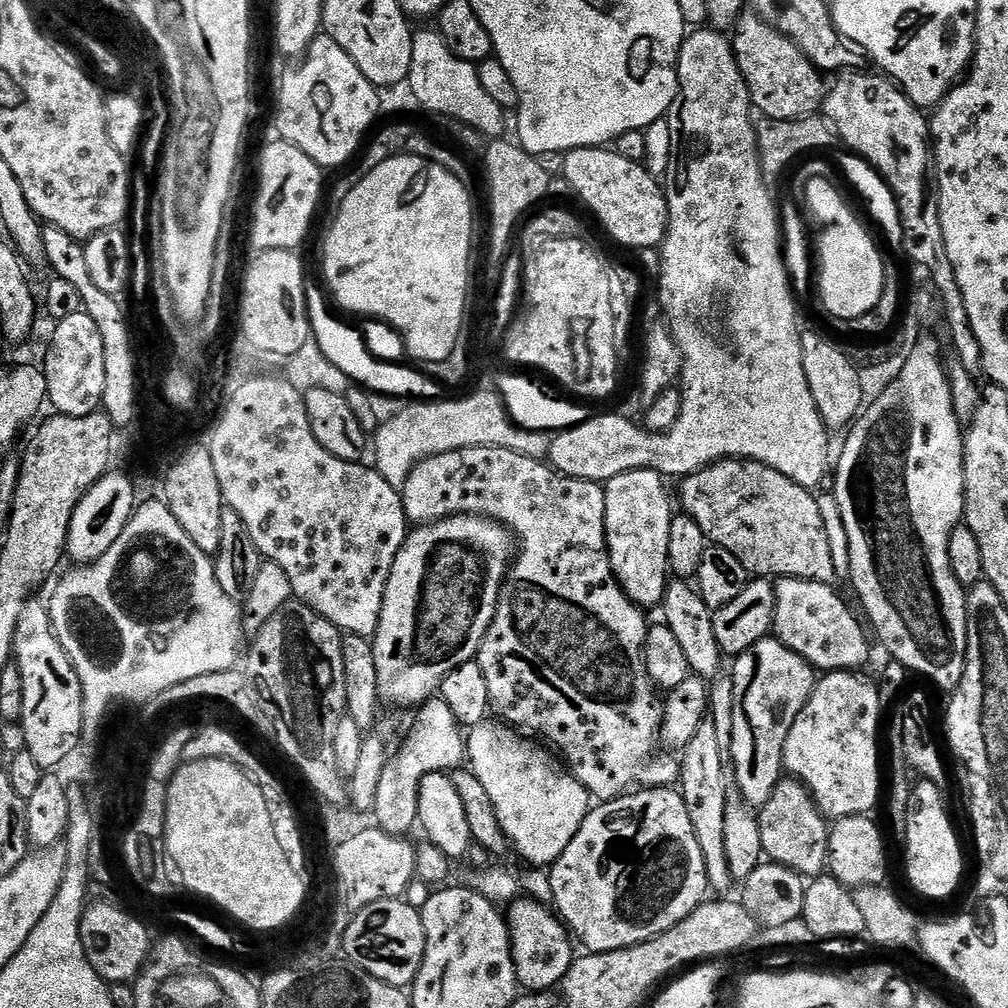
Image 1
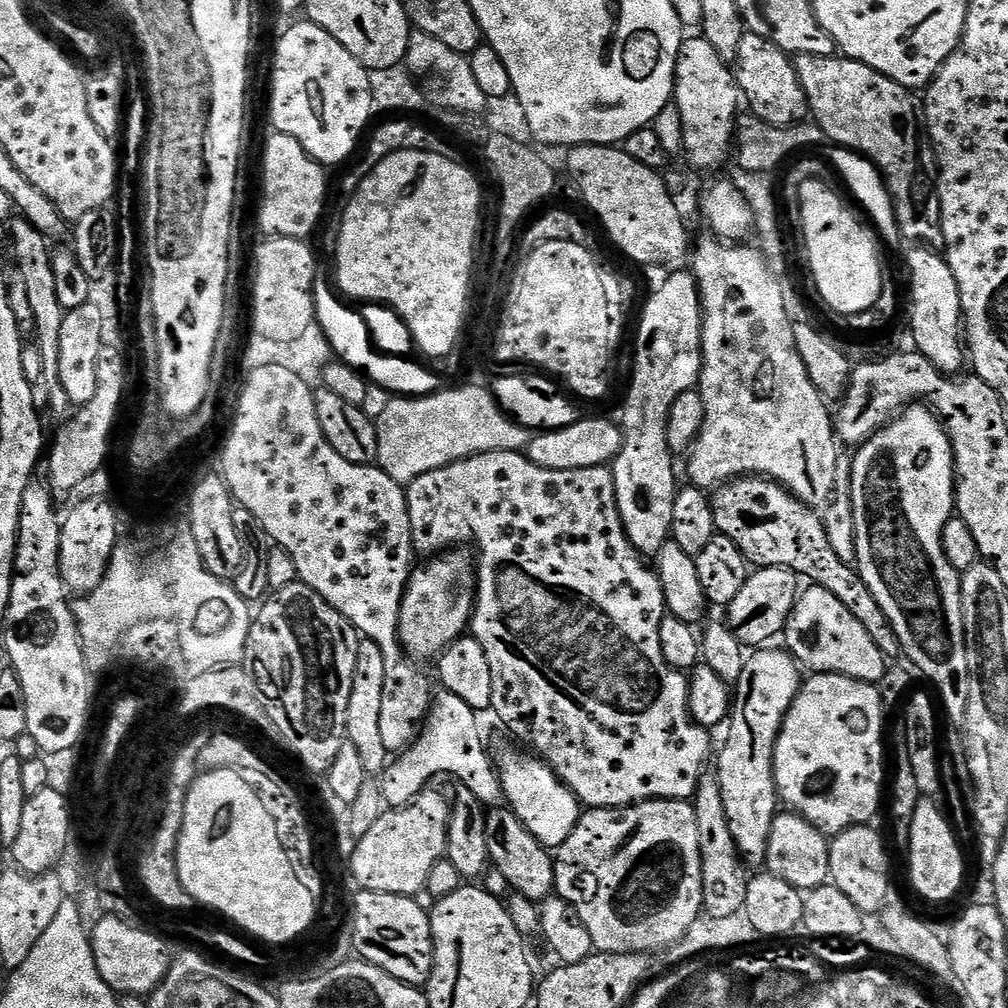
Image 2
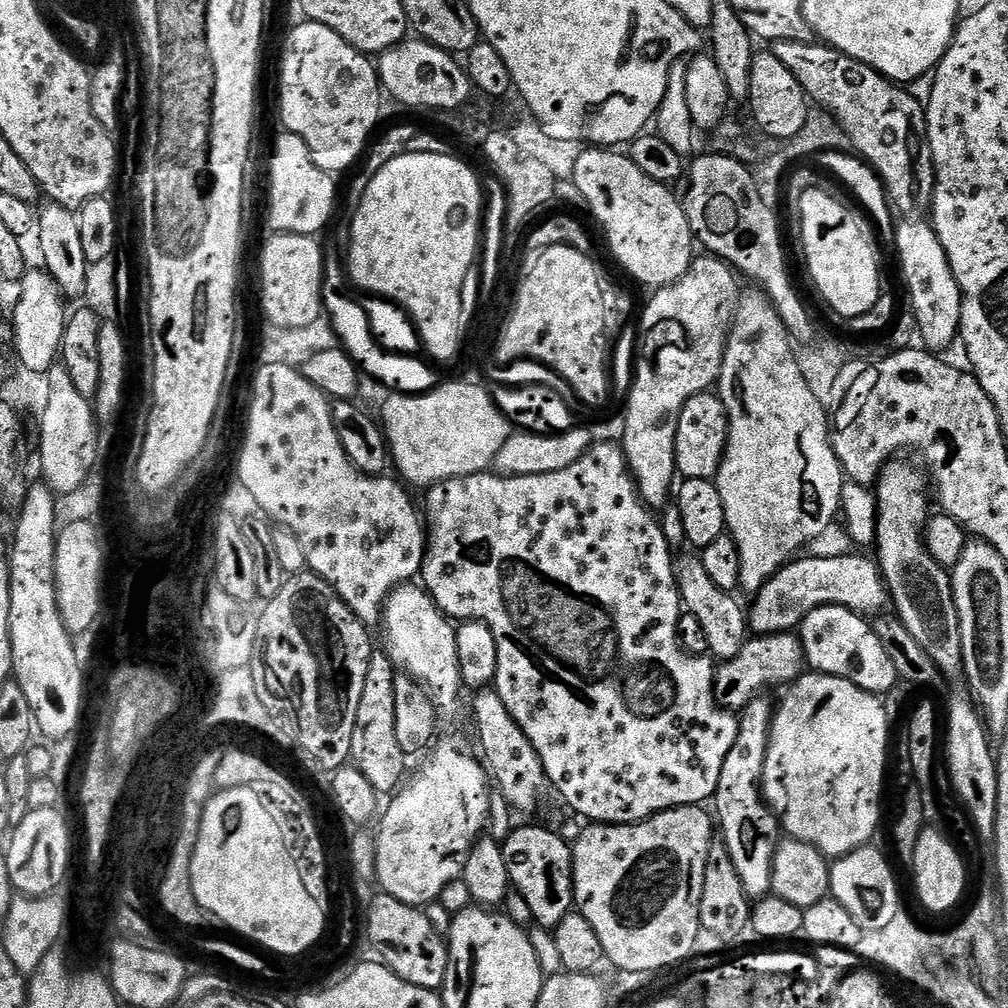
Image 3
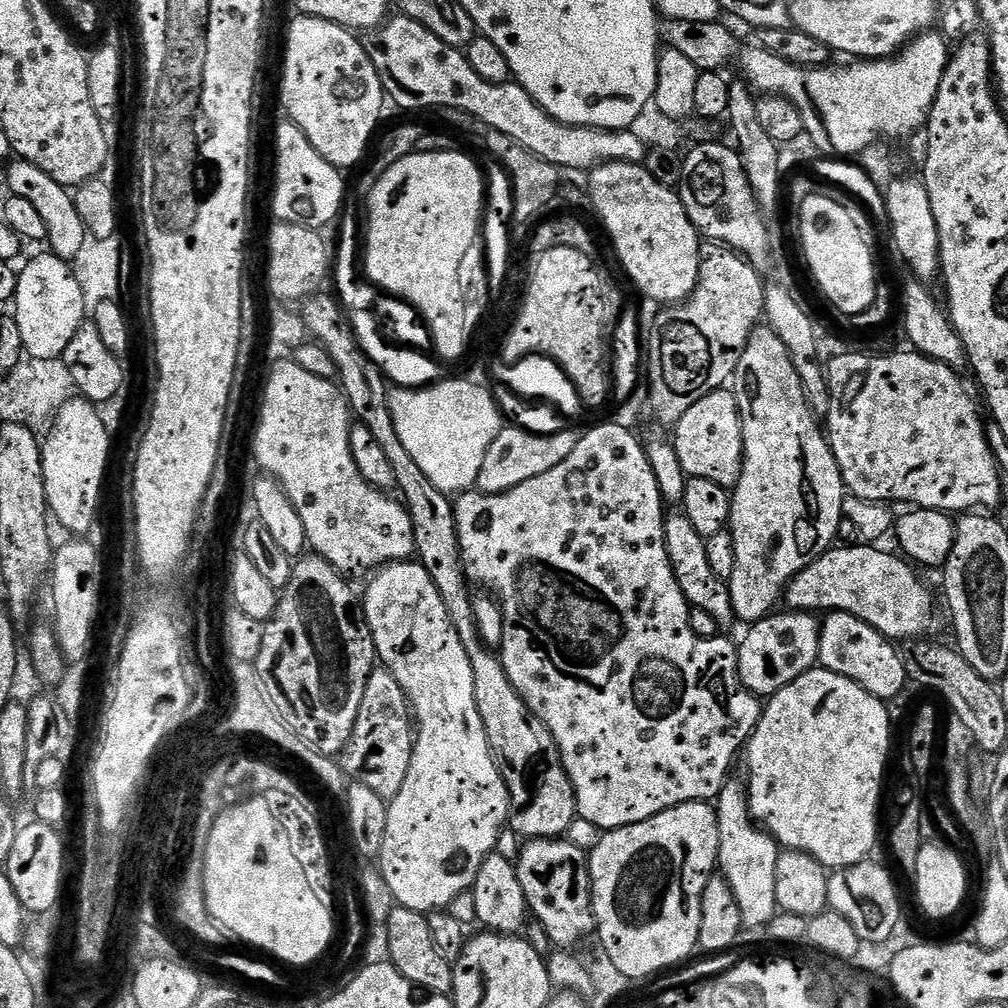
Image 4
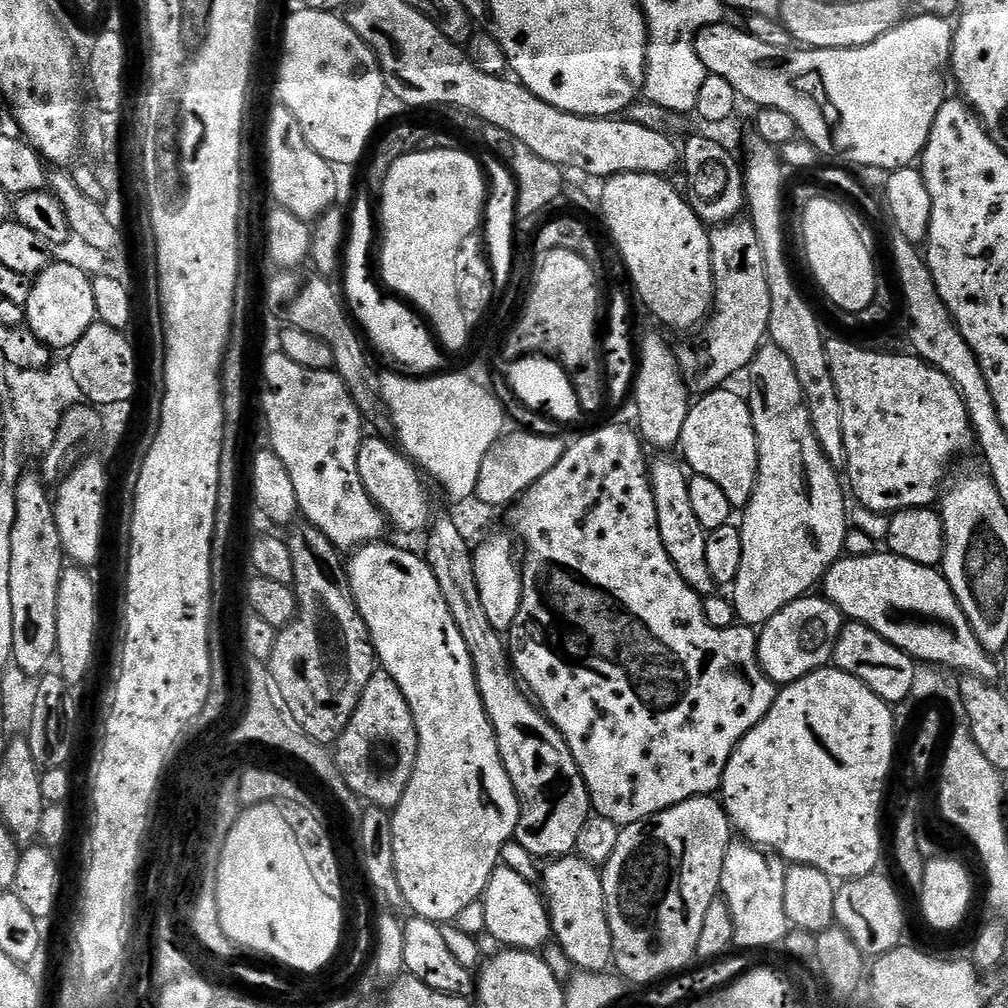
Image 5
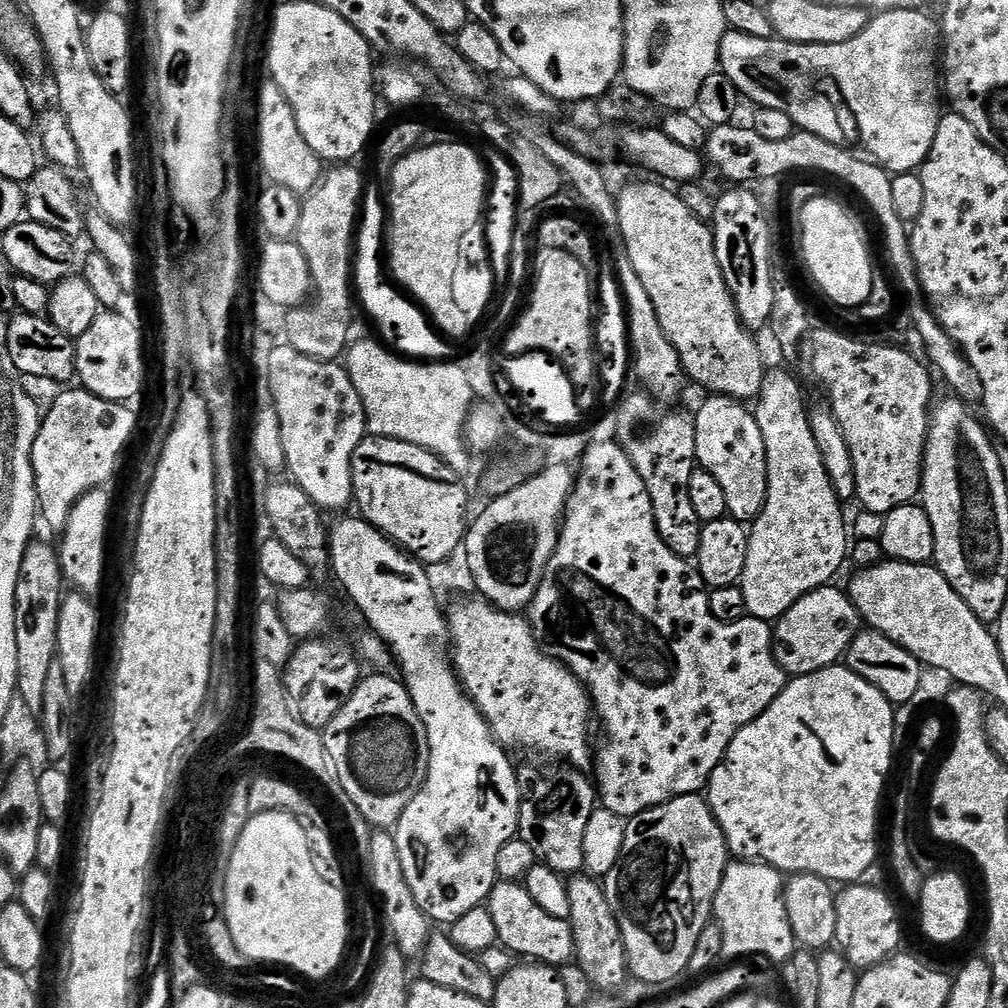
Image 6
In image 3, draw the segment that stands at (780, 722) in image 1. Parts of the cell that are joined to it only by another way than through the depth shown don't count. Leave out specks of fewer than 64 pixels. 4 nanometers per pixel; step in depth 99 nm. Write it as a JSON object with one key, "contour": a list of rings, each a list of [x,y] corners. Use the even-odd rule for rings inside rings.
{"contour":[[[764,698],[752,700],[739,713],[738,738],[734,738],[730,754],[726,754],[722,778],[718,778],[714,797],[714,816],[718,821],[719,835],[726,850],[730,850],[730,858],[734,861],[738,878],[742,878],[742,886],[749,898],[763,898],[771,893],[772,859],[776,853],[776,846],[782,839],[782,829],[776,814],[768,807],[762,795],[768,730],[772,727],[773,715],[773,705],[768,705]]]}

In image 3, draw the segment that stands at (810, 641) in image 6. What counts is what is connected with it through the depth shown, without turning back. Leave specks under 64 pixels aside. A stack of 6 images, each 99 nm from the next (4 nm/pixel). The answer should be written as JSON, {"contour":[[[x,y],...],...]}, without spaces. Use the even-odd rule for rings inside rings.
{"contour":[[[778,632],[775,636],[749,638],[742,650],[732,660],[725,660],[716,669],[716,701],[721,708],[743,710],[761,695],[764,687],[776,688],[787,685],[805,671],[804,645],[799,635]]]}

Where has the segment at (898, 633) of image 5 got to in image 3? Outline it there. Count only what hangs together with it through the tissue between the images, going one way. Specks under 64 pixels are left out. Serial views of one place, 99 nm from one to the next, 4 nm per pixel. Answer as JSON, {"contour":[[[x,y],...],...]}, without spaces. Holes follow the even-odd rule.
{"contour":[[[858,554],[799,557],[777,569],[755,593],[753,600],[756,601],[752,608],[750,604],[748,623],[751,631],[756,636],[775,636],[778,632],[793,631],[806,614],[822,605],[842,605],[861,614],[883,611],[889,605],[890,593],[879,565],[869,555]]]}

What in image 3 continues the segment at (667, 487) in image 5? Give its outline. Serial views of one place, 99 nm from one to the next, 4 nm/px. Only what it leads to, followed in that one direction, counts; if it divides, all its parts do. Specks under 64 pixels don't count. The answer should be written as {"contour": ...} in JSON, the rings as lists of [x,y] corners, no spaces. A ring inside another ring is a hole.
{"contour":[[[688,550],[685,556],[677,555],[674,560],[676,570],[676,585],[680,591],[683,607],[702,625],[706,630],[706,646],[717,661],[732,660],[742,650],[742,646],[750,638],[750,625],[748,612],[735,599],[733,593],[722,590],[714,578],[710,578],[710,570],[702,562],[702,558],[695,551]]]}

